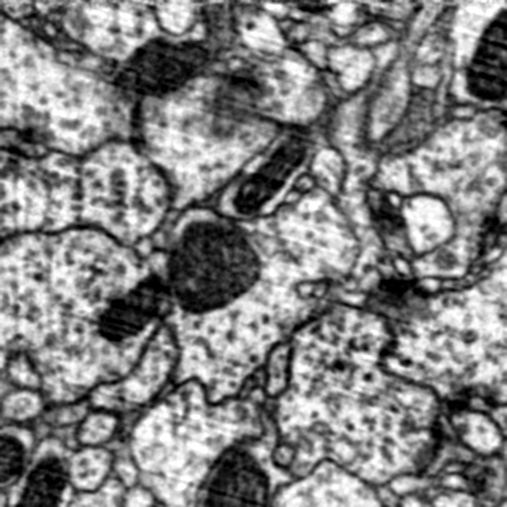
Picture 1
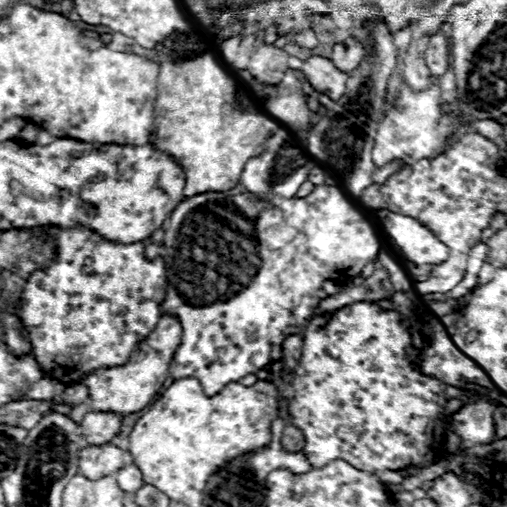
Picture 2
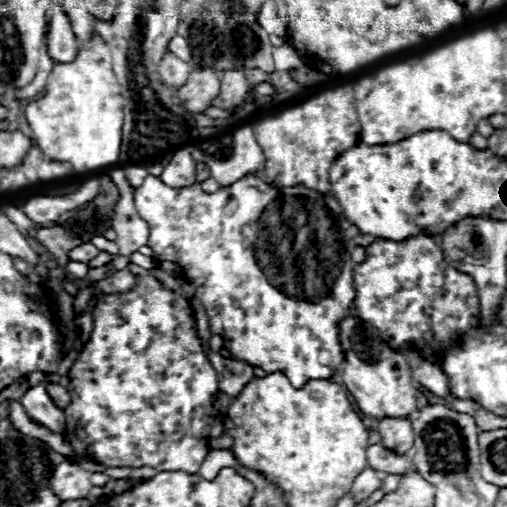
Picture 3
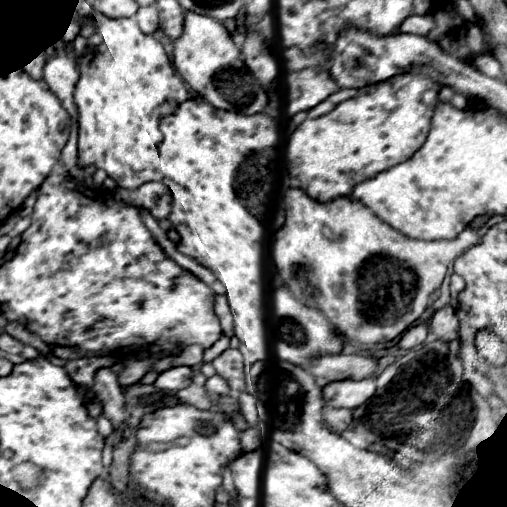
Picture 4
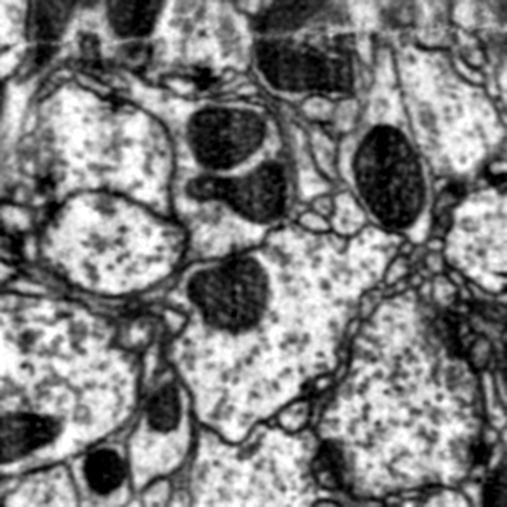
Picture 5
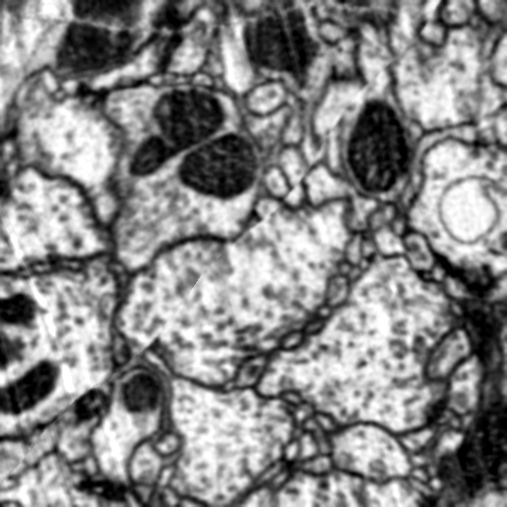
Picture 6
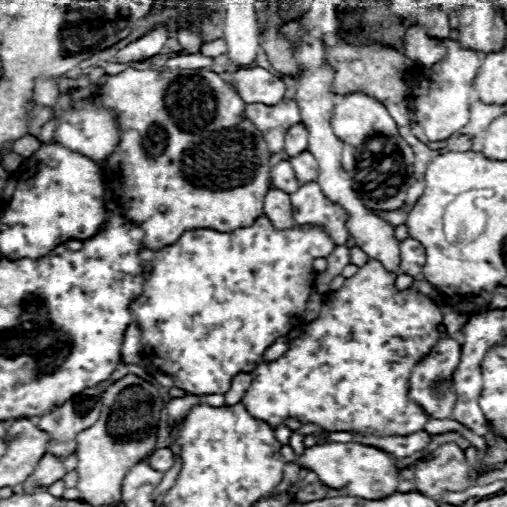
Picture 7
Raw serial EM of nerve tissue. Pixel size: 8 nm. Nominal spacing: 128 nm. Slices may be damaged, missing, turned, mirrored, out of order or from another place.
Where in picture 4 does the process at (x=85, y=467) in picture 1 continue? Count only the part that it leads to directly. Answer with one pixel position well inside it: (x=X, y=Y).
(x=146, y=19)

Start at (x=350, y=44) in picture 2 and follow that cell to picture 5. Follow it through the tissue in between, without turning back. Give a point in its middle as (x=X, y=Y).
(x=345, y=116)

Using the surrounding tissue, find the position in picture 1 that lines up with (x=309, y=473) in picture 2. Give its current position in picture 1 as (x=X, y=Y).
(x=303, y=484)

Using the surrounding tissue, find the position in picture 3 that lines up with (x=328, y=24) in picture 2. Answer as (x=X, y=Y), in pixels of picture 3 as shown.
(x=182, y=31)

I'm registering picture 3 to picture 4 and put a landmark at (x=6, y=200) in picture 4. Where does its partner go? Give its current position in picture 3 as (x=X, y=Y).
(x=151, y=493)

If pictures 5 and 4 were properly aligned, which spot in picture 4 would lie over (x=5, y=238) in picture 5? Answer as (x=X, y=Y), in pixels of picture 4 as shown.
(x=456, y=47)

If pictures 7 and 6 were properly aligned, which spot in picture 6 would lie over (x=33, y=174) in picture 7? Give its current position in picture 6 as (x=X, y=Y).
(x=15, y=196)

